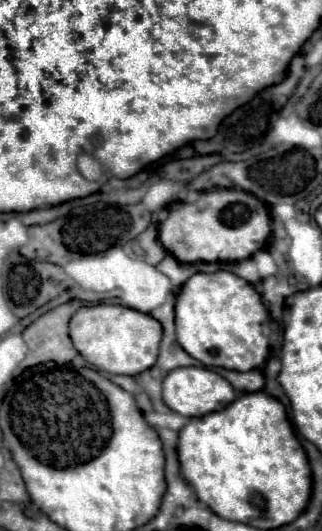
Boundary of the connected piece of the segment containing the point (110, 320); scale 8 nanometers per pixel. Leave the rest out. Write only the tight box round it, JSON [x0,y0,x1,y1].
[69,305,163,375]

